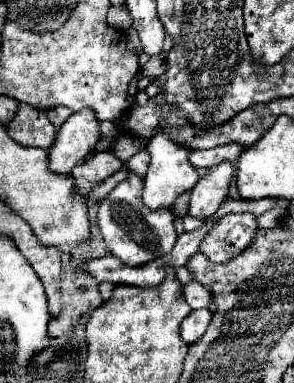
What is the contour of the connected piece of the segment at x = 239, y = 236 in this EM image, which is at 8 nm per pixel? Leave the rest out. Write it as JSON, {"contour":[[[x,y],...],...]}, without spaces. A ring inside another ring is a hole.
{"contour":[[[228,213],[208,231],[200,243],[200,253],[214,263],[226,263],[252,245],[256,231],[256,219],[250,213]]]}

